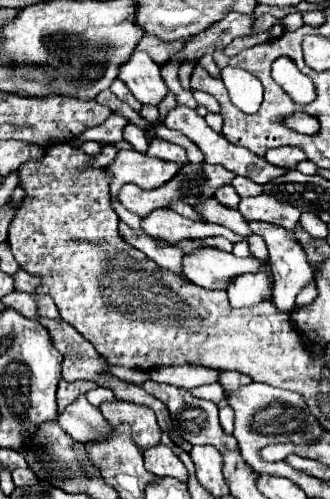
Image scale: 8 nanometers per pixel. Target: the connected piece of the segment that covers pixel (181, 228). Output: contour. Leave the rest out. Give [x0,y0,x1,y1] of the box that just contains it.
[142,209,242,245]

